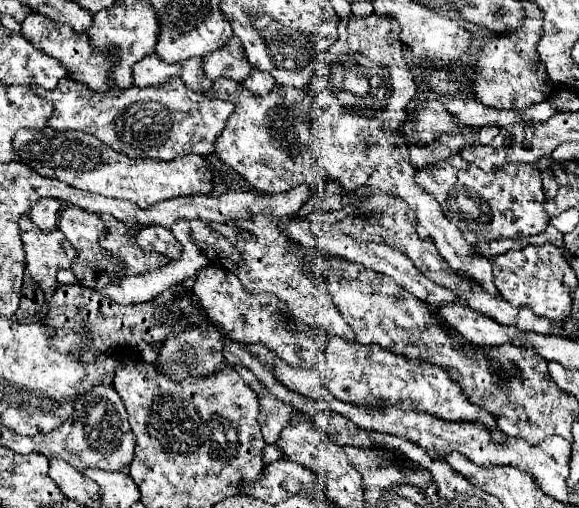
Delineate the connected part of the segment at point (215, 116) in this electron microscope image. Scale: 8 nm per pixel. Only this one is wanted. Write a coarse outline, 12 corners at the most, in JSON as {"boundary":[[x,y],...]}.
{"boundary":[[63,78],[49,126],[129,158],[213,154],[233,102]]}

